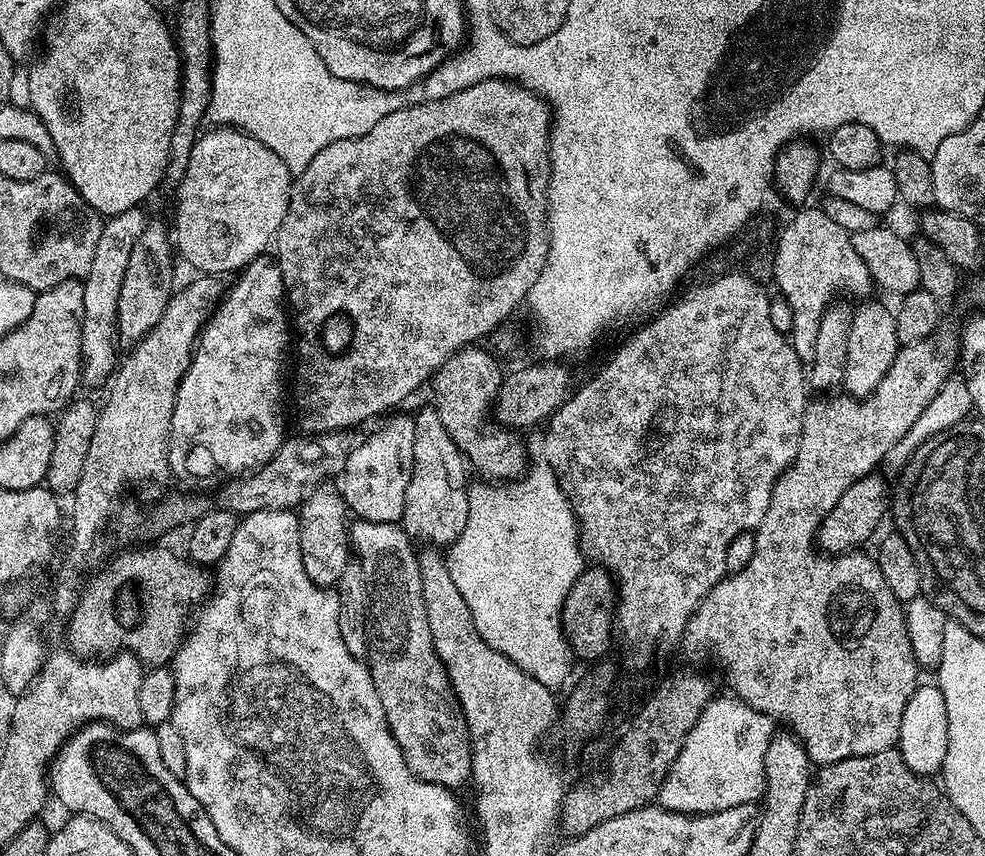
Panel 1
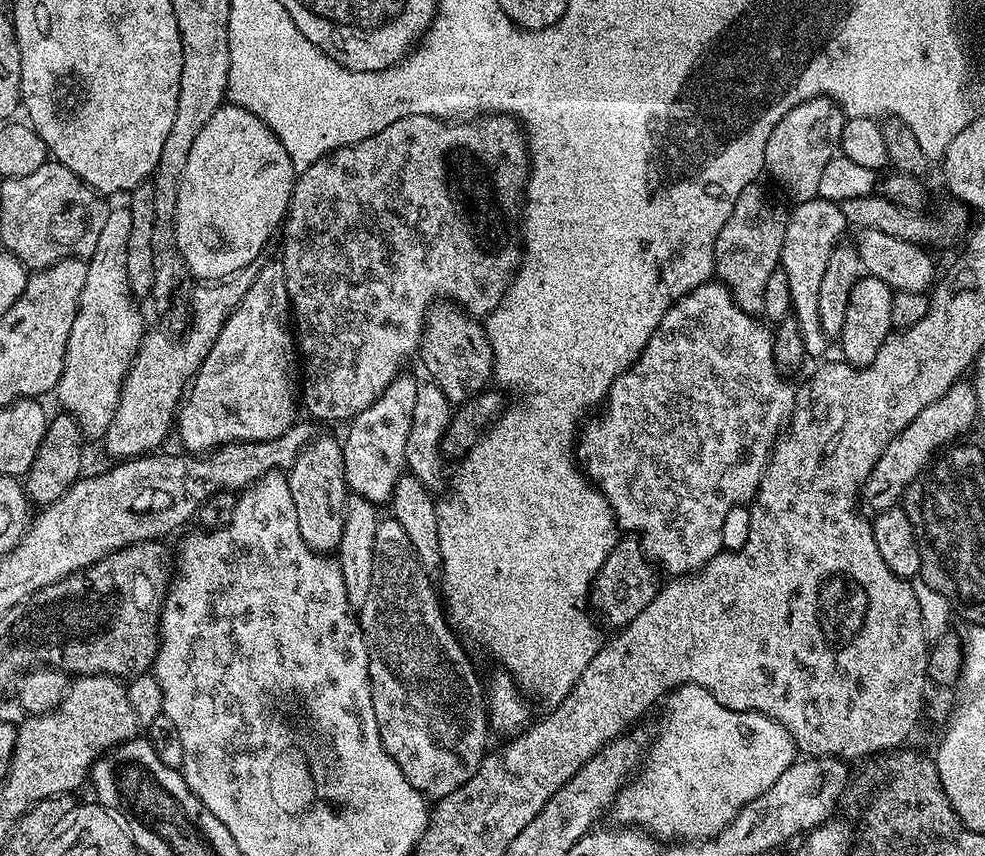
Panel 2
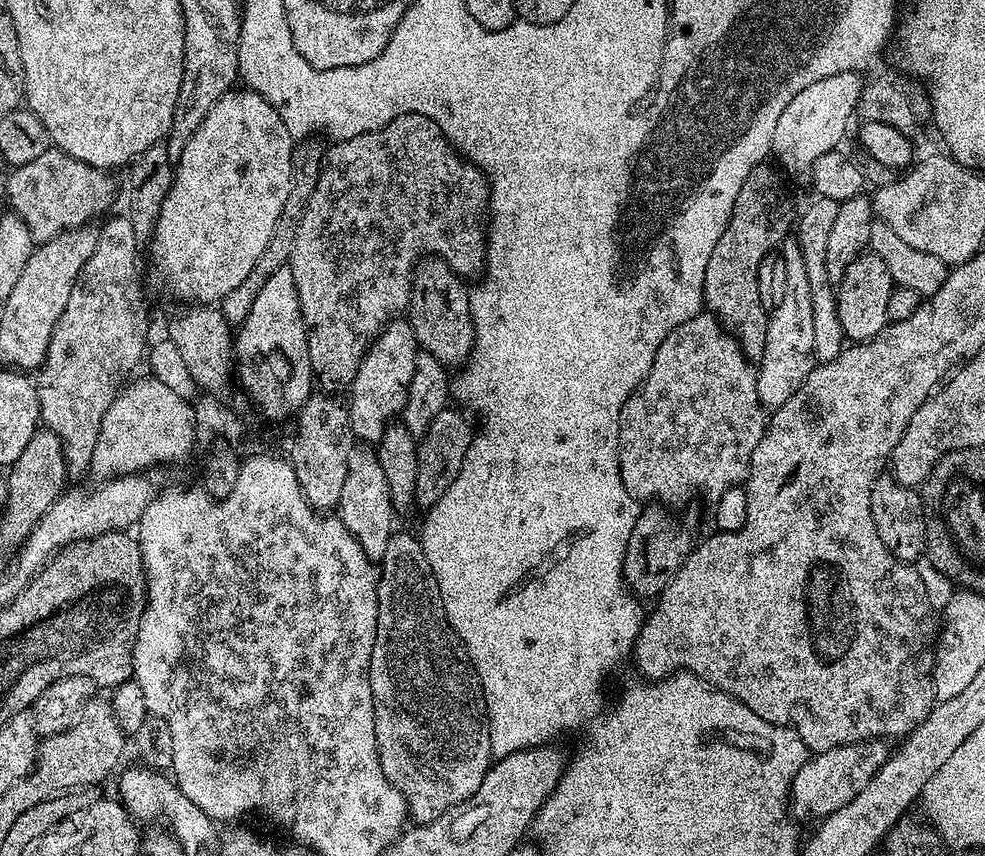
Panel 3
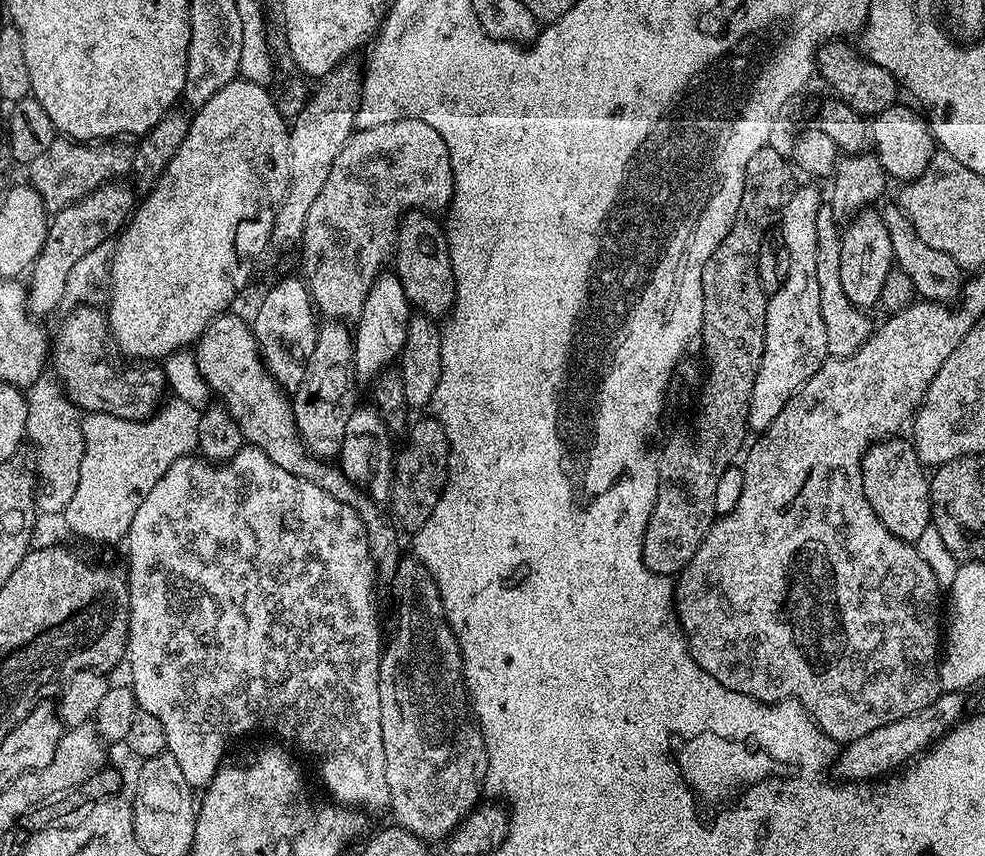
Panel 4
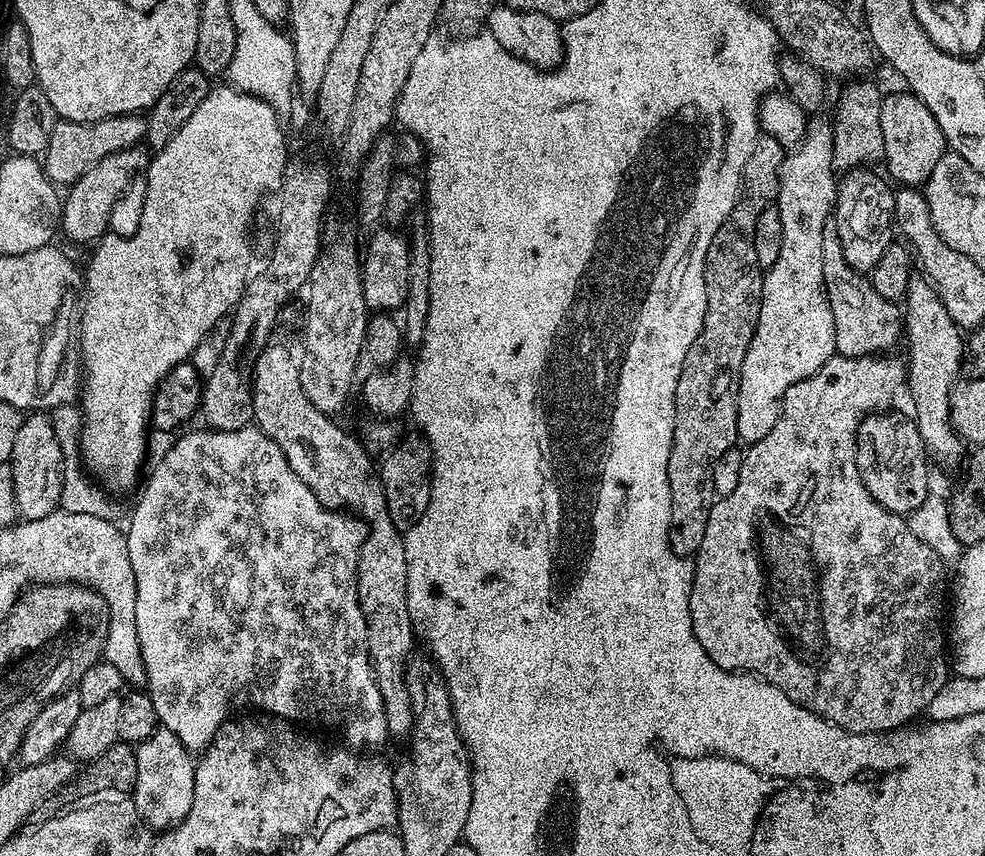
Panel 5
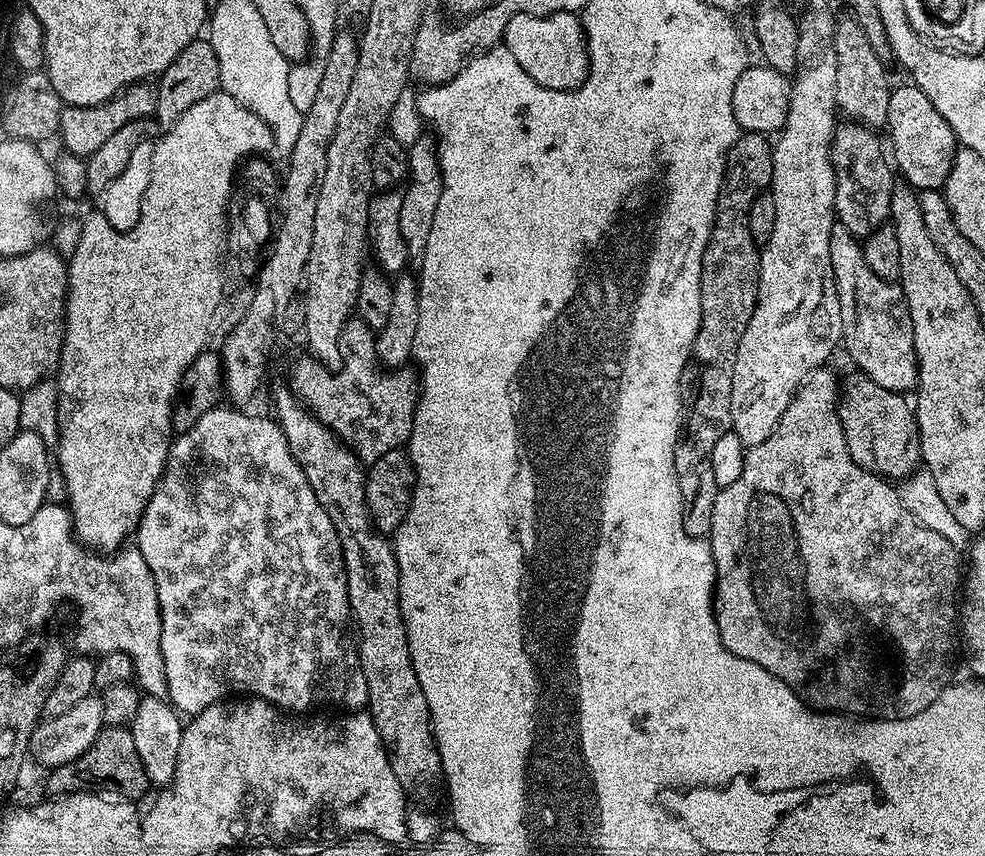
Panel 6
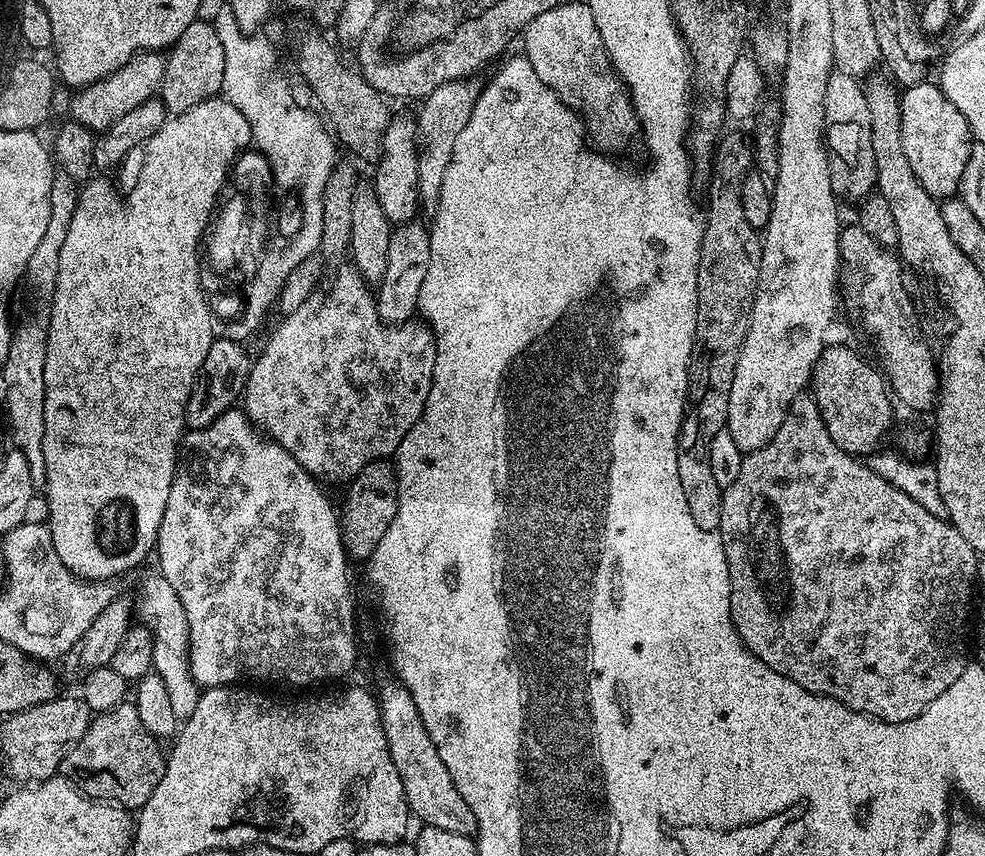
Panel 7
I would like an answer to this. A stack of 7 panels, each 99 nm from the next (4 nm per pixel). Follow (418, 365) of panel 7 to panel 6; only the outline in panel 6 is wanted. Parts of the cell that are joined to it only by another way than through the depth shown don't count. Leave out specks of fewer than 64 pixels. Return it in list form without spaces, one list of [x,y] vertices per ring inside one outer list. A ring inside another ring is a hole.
[[[359,318],[349,320],[340,335],[342,349],[342,363],[338,370],[320,363],[311,355],[304,357],[292,368],[290,387],[293,394],[300,399],[300,403],[318,417],[333,434],[344,441],[356,457],[365,465],[373,464],[382,454],[390,454],[390,450],[404,448],[408,437],[412,435],[412,423],[416,417],[416,401],[420,395],[420,382],[415,371],[405,366],[395,370],[385,370],[378,366],[376,358],[376,336],[373,329],[367,328]]]

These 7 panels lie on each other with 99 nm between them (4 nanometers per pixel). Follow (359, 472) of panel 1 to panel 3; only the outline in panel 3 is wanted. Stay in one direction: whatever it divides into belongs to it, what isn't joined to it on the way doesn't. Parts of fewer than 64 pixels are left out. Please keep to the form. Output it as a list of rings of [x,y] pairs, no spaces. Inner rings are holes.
[[[393,318],[381,330],[376,341],[362,358],[358,374],[350,385],[352,397],[347,397],[348,421],[353,437],[365,445],[375,445],[393,423],[403,413],[408,401],[410,382],[414,379],[414,362],[418,345],[414,330],[407,319]]]

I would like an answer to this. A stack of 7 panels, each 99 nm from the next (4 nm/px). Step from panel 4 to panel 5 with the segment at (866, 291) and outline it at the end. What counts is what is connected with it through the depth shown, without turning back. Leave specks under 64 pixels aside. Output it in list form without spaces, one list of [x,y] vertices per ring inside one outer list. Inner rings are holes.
[[[863,167],[843,173],[839,177],[836,190],[834,219],[838,226],[838,238],[842,242],[842,254],[849,268],[861,274],[871,274],[874,266],[878,264],[878,258],[882,258],[882,254],[886,254],[886,250],[894,242],[896,192],[883,175],[880,177],[872,171],[876,170]]]

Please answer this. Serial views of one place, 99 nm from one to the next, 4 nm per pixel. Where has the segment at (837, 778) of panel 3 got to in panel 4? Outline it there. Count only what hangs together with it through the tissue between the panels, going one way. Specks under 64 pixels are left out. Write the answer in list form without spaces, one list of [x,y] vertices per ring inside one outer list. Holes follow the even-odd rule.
[[[941,691],[940,696],[930,702],[930,706],[906,718],[898,718],[898,722],[878,726],[878,730],[870,730],[870,734],[843,745],[838,752],[839,779],[844,782],[876,782],[903,769],[909,762],[929,751],[941,737],[965,719],[964,698],[964,692]]]

